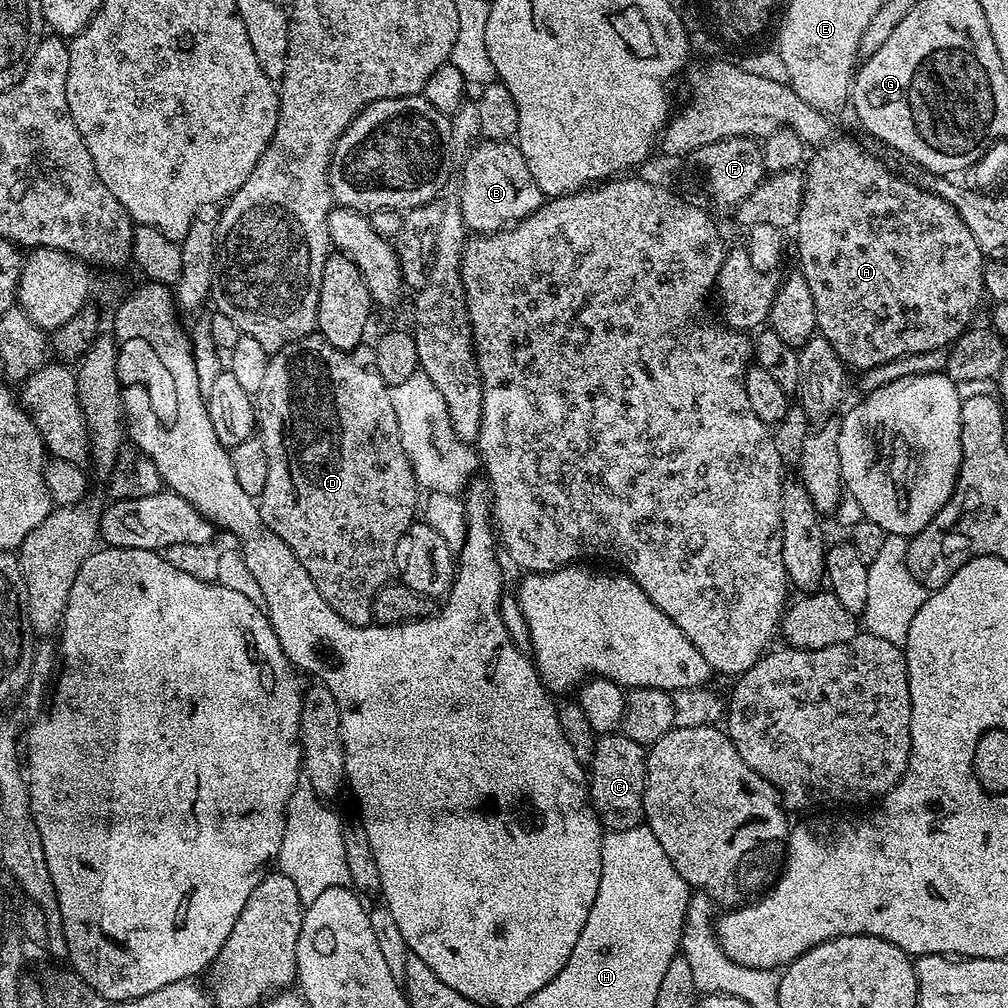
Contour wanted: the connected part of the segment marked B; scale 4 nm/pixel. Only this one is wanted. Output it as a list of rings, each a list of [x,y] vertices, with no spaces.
[[[481,139],[463,164],[462,172],[464,177],[460,176],[458,180],[462,216],[465,218],[465,226],[476,234],[502,232],[537,212],[546,199],[538,182],[534,182],[534,174],[530,174],[530,166],[526,166],[526,158],[519,147],[507,140]]]

